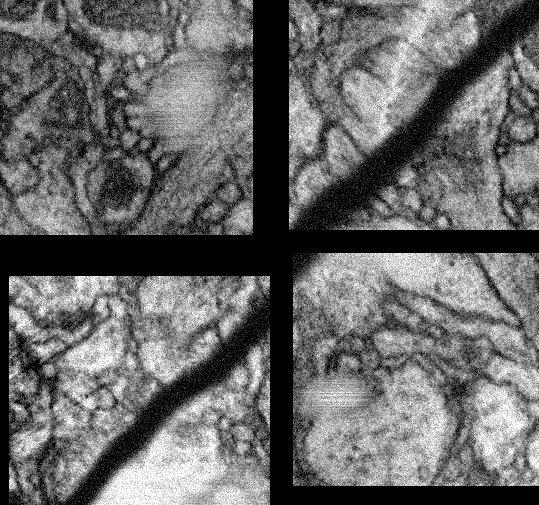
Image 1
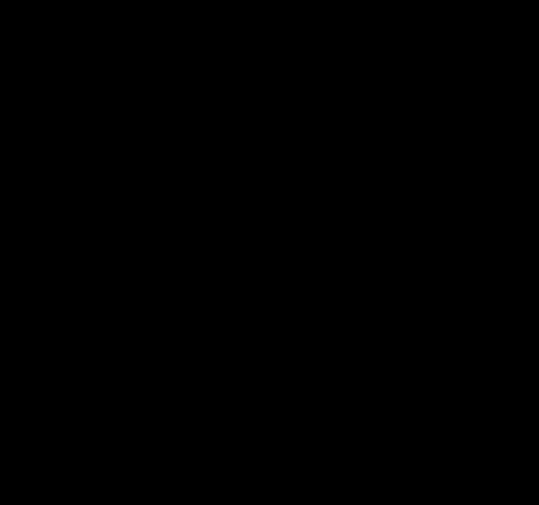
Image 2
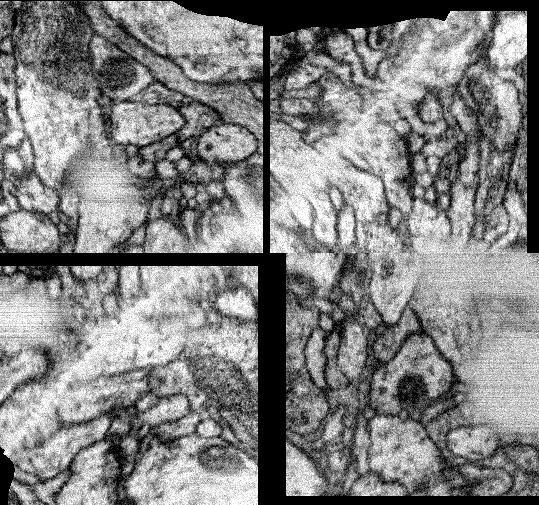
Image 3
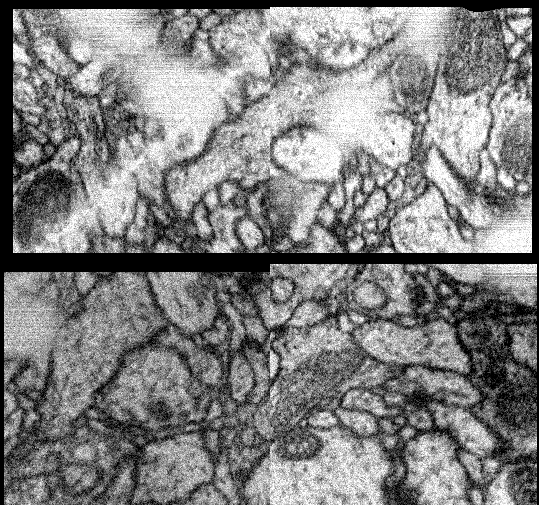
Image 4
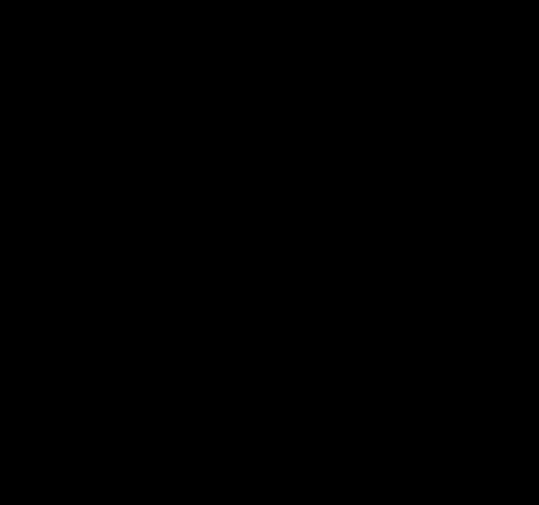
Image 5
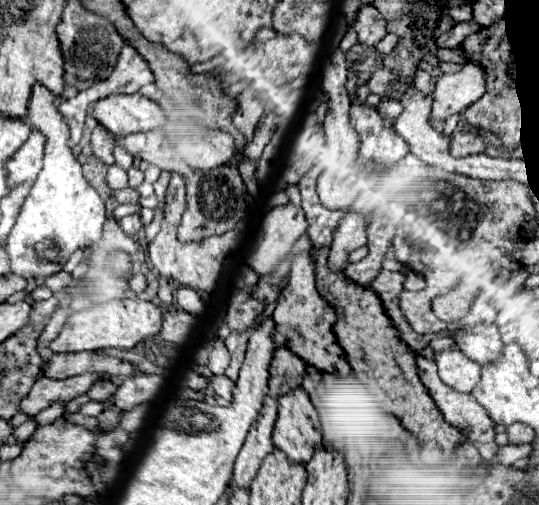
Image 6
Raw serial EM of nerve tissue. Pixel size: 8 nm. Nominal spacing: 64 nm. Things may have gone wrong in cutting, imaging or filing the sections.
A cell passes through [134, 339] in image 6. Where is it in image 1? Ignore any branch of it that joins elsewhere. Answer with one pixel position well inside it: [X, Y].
[453, 278]

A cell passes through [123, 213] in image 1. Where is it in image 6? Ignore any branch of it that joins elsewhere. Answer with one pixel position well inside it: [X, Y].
[336, 185]

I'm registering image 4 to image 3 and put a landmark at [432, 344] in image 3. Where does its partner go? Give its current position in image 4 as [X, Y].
[129, 365]

